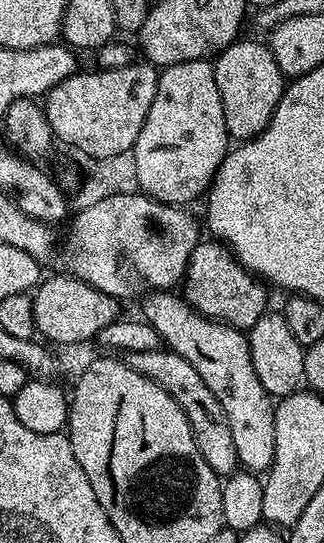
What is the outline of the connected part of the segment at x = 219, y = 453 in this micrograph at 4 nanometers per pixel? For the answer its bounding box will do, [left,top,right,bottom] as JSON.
[126,350,240,478]

